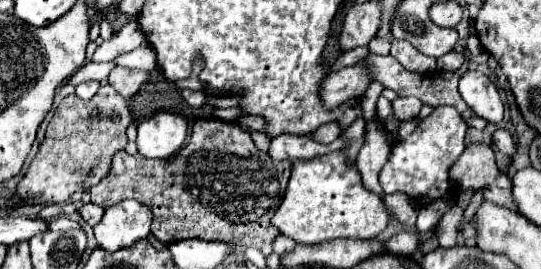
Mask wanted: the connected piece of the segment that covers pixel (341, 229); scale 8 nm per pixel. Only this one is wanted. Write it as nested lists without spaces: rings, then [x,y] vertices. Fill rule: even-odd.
[[[336,150],[310,162],[292,162],[292,176],[272,224],[298,244],[320,244],[336,238],[372,240],[388,224],[388,212],[378,194],[362,186],[356,166],[346,166],[344,152]]]

